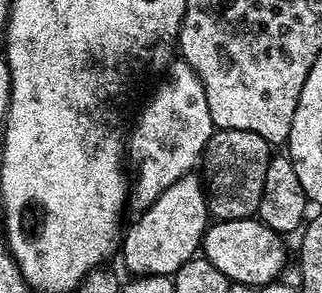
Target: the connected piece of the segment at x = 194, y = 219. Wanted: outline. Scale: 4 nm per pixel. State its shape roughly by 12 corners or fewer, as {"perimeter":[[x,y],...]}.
{"perimeter":[[185,174],[124,231],[130,275],[176,274],[211,225]]}

